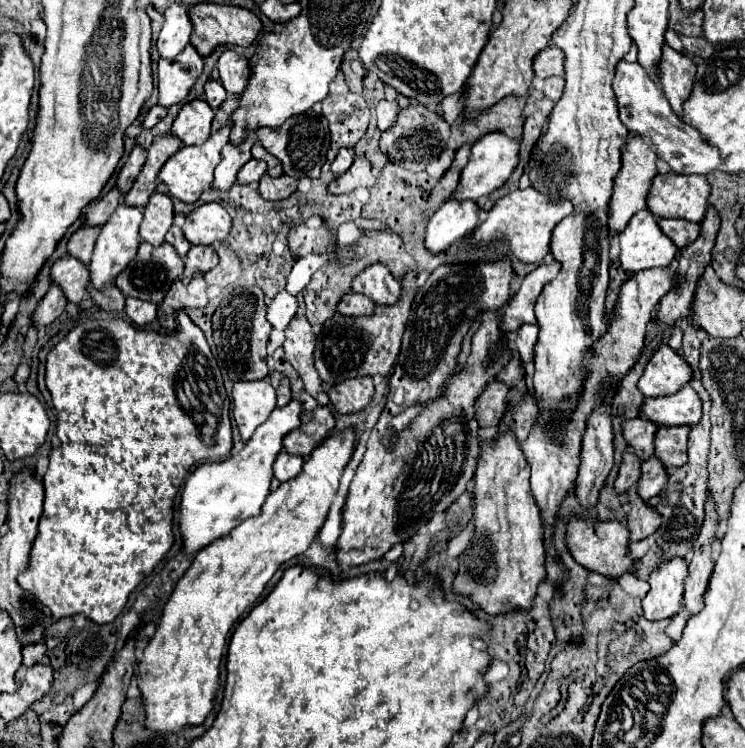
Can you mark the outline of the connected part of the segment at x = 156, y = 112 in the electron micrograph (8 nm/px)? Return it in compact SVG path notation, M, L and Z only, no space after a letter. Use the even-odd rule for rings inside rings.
M155 104L155 106L147 112L147 116L145 116L145 120L143 120L143 126L145 126L145 128L153 128L165 114L167 114L167 110L165 110L163 106Z

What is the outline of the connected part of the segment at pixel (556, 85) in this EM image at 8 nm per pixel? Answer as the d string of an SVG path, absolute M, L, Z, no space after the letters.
M547 78L545 84L543 84L543 94L557 102L561 98L561 92L563 92L563 86L565 86L565 80L563 78Z

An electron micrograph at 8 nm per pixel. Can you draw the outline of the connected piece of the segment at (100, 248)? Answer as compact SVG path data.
M119 204L117 210L111 214L111 218L103 224L97 242L95 242L95 250L93 250L93 260L89 264L89 282L95 288L103 288L105 284L113 284L115 276L135 258L137 246L139 246L139 224L143 220L143 212L135 206L127 206L127 204Z

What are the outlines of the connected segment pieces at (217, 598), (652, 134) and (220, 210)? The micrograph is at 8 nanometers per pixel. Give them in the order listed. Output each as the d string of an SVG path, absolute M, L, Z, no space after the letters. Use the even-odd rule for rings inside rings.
M345 428L343 432L335 432L329 438L325 438L305 460L299 476L283 482L275 492L267 496L261 516L245 520L239 528L235 528L235 532L227 534L223 540L215 540L215 544L209 544L207 548L195 554L189 570L175 584L171 598L163 606L157 632L149 640L143 658L139 662L137 682L145 698L147 728L177 732L185 724L201 724L207 718L207 714L213 708L215 690L219 688L219 662L223 656L223 648L227 644L229 630L251 606L255 606L257 598L261 596L273 574L279 570L279 566L295 558L297 554L303 554L311 546L311 542L315 540L315 536L319 534L321 526L327 520L341 476L345 472L345 466L353 458L355 446L357 446L355 428Z
M621 60L617 64L617 72L613 78L613 92L617 98L617 108L619 108L619 118L623 126L629 130L629 134L639 134L651 138L655 150L659 156L671 164L673 172L679 174L701 174L707 176L709 172L717 170L717 166L723 162L719 152L711 148L695 128L689 124L681 122L675 112L671 112L667 98L663 96L663 90L659 84L647 74L647 70L641 64L631 64Z
M207 202L185 214L181 230L191 244L213 244L215 240L227 238L231 216L219 202Z

